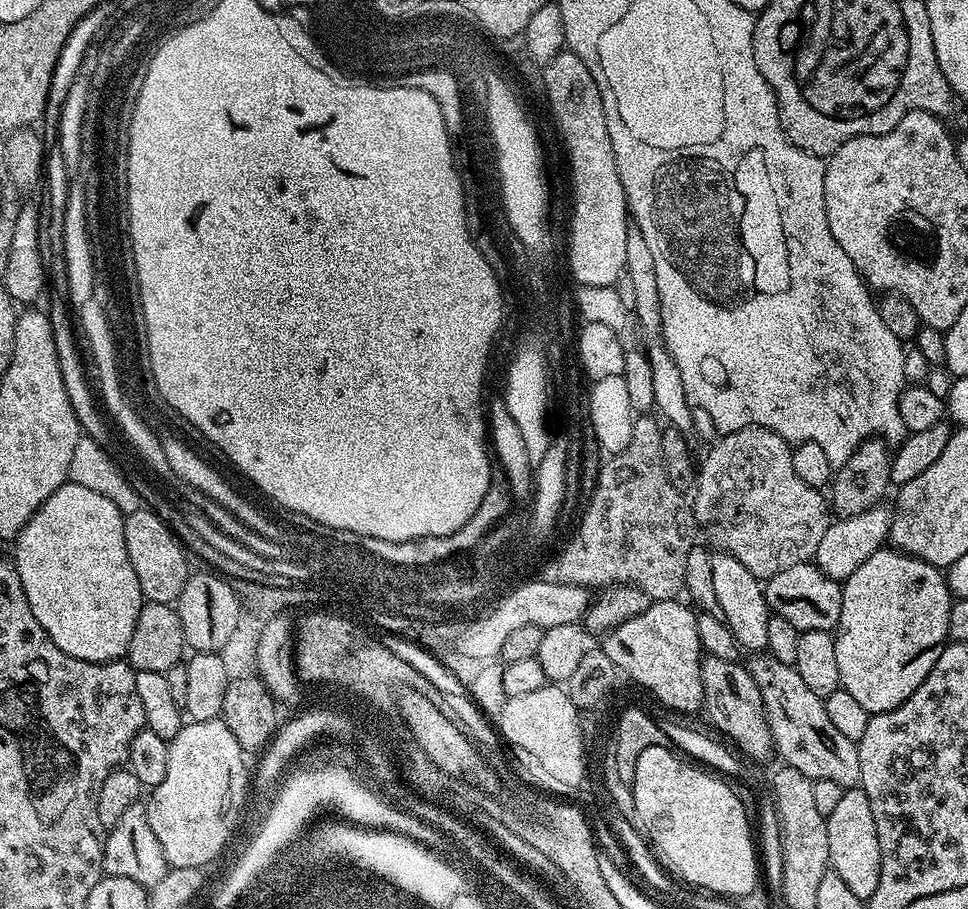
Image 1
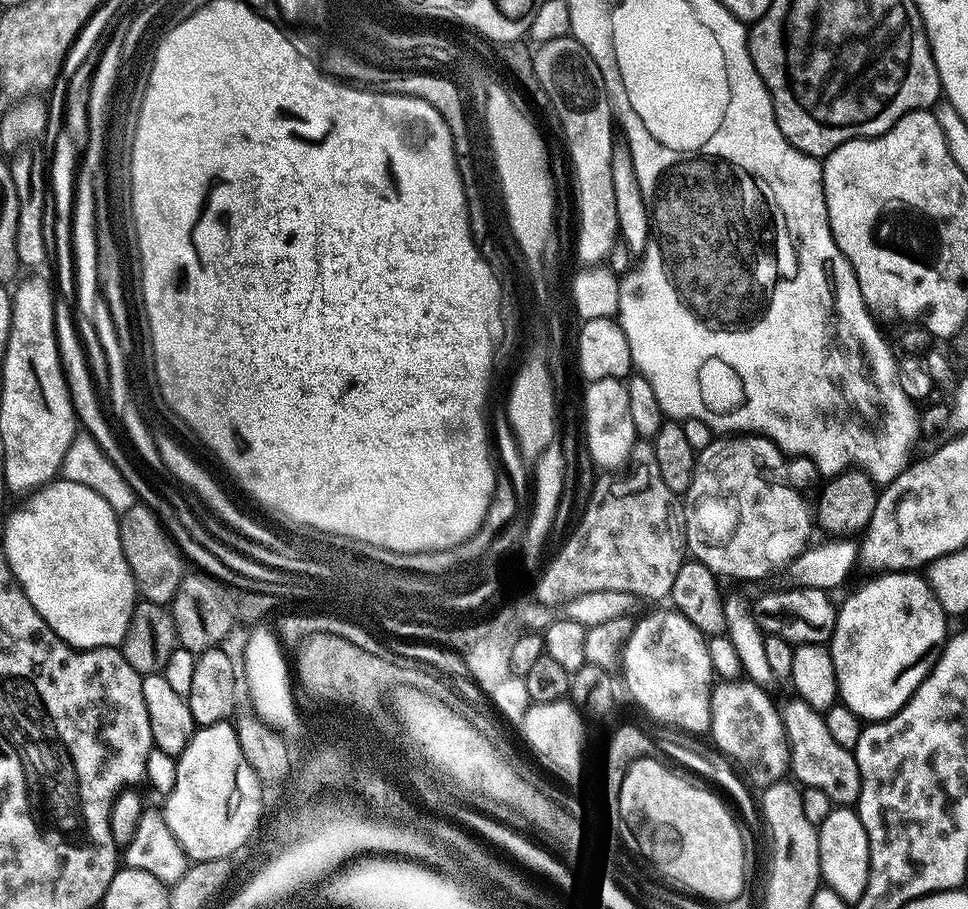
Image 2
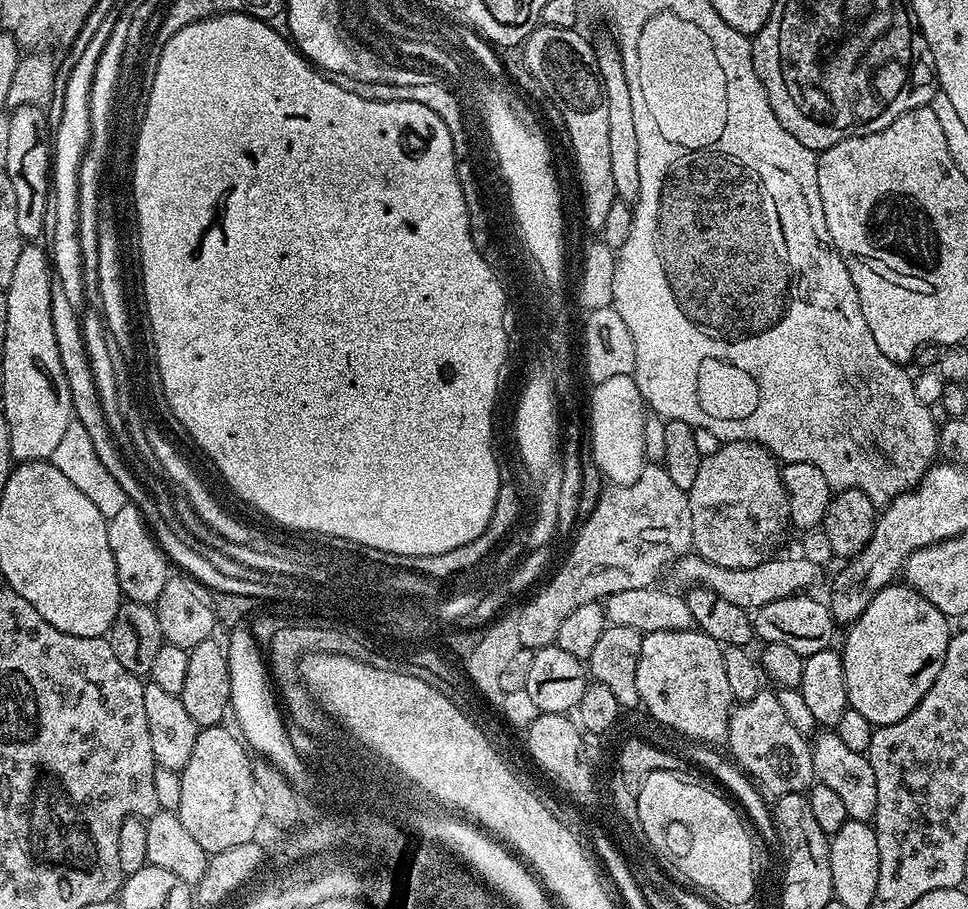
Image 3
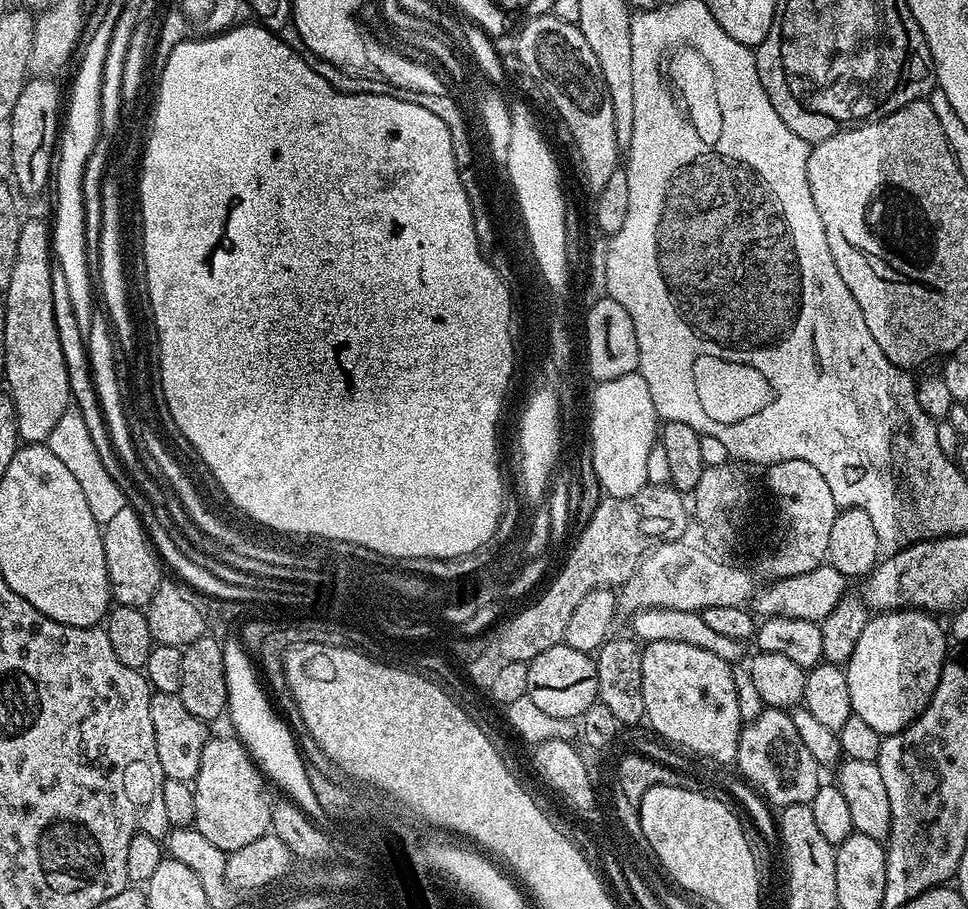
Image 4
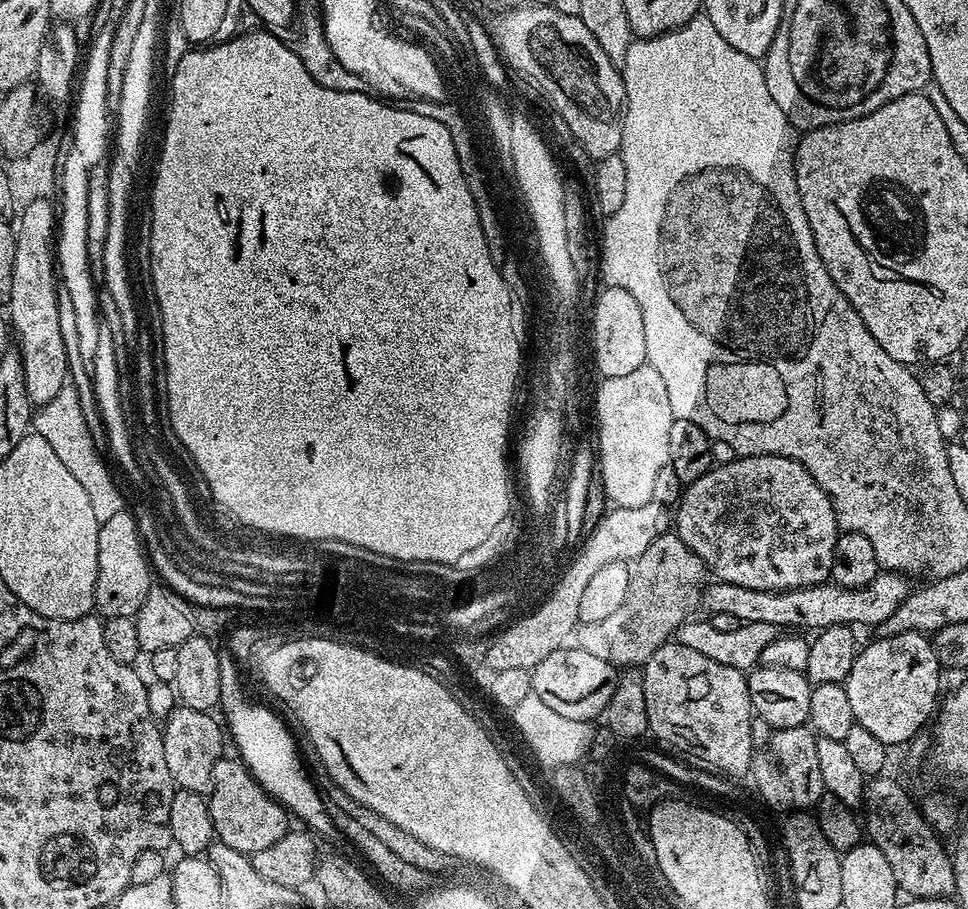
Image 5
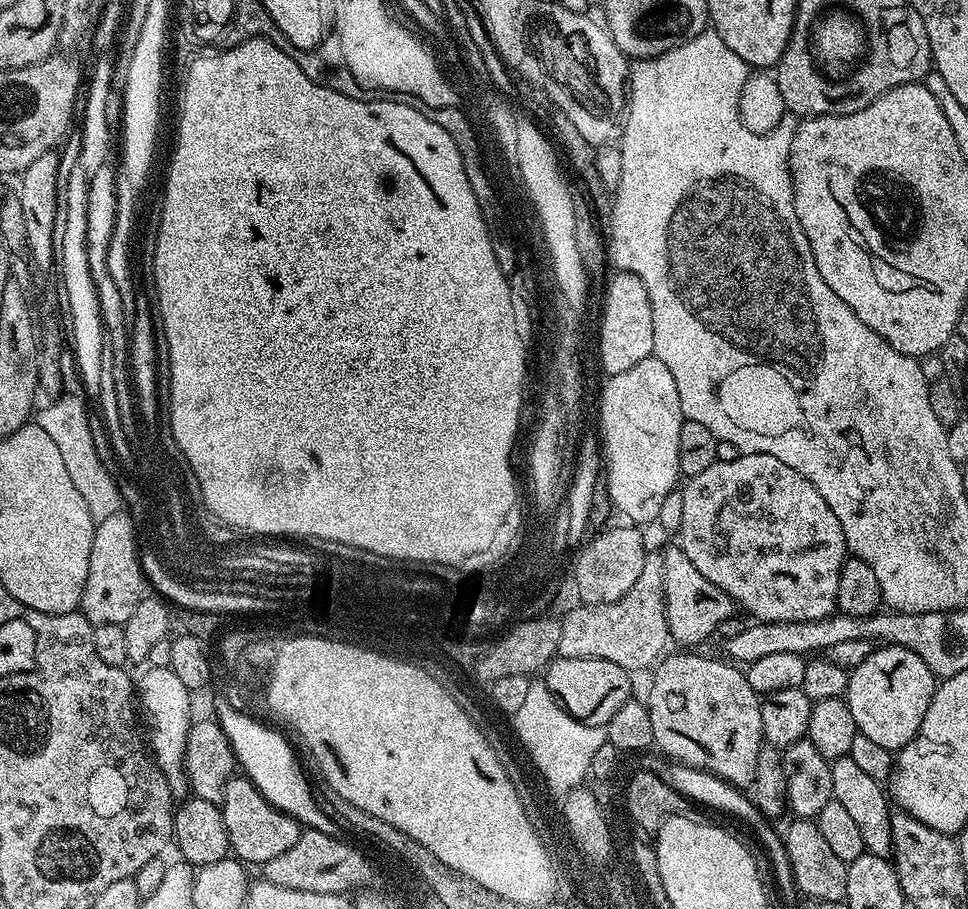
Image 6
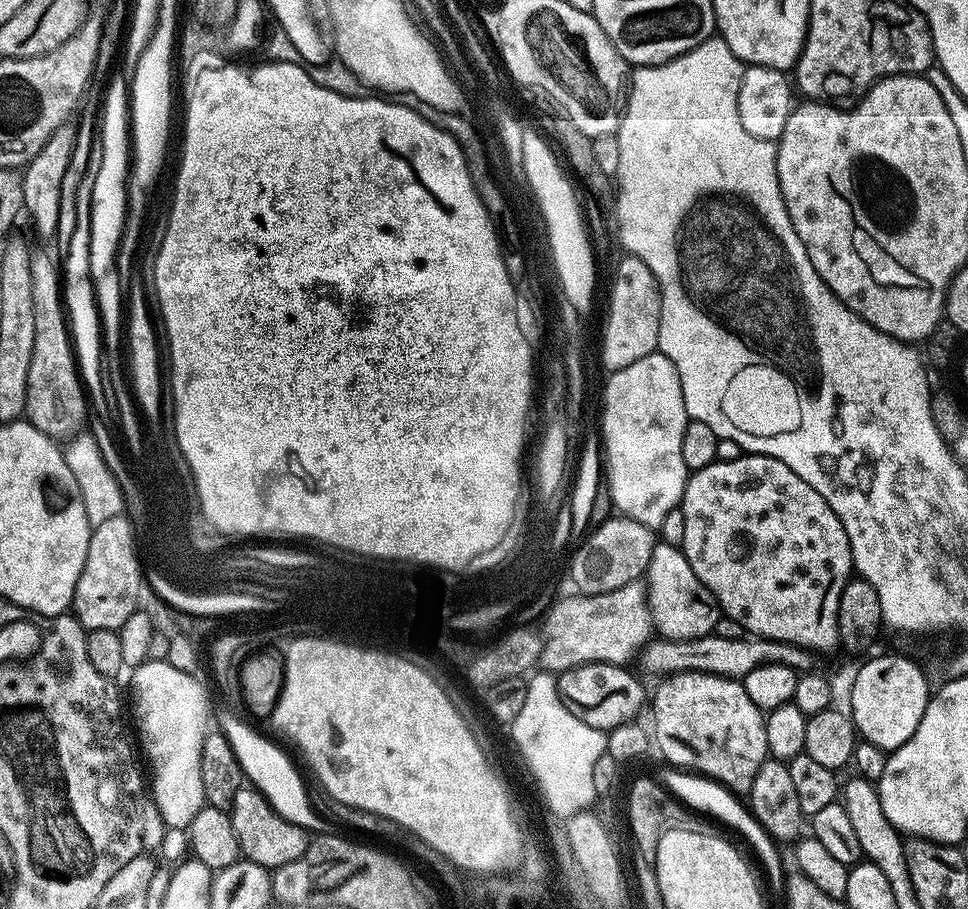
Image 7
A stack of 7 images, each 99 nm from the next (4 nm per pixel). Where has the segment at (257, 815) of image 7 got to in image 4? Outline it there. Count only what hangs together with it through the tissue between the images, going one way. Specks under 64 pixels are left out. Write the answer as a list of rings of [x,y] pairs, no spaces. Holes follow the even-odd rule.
[[[213,735],[202,750],[202,766],[198,766],[198,774],[192,784],[194,827],[198,830],[198,834],[202,834],[206,842],[214,842],[214,846],[218,846],[226,854],[247,846],[249,842],[255,842],[257,838],[269,835],[274,799],[272,800],[267,787],[269,788],[269,785],[266,783],[264,773],[235,735]]]

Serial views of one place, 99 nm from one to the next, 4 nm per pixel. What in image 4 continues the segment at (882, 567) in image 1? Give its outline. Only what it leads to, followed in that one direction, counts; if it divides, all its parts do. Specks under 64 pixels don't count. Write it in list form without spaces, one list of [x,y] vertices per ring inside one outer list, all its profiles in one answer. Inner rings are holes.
[[[893,610],[873,615],[862,630],[846,671],[852,711],[874,730],[900,732],[928,707],[950,656],[949,637],[936,620],[924,610]]]

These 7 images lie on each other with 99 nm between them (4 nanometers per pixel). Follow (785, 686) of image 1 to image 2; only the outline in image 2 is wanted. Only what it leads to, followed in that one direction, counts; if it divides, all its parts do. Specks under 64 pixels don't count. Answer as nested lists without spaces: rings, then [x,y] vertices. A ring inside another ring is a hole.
[[[794,698],[788,705],[783,705],[784,728],[788,732],[788,742],[792,745],[791,775],[801,785],[822,790],[832,799],[833,805],[852,806],[860,799],[860,771],[856,765],[853,749],[838,746],[826,730],[826,722],[821,713],[806,703]]]

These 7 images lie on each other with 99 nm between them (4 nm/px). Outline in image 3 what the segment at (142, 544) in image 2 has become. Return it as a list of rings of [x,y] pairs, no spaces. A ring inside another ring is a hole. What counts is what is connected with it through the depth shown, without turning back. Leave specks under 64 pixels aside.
[[[129,502],[126,506],[122,506],[121,512],[107,517],[107,521],[110,554],[114,554],[114,566],[118,570],[118,582],[123,599],[155,605],[158,594],[162,594],[170,575],[168,557],[157,544],[152,529],[135,504]]]

